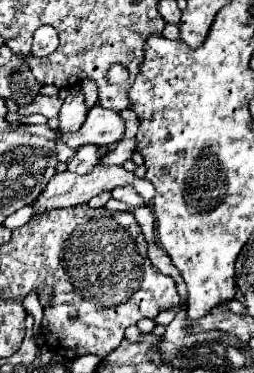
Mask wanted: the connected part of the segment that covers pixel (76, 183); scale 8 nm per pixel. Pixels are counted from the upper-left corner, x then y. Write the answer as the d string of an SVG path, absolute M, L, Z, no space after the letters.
M96 164L94 170L90 170L88 174L84 176L78 176L78 174L72 174L70 170L64 170L64 172L56 172L52 176L52 182L48 182L48 186L42 190L40 198L36 198L36 202L32 202L32 210L34 214L40 214L40 212L46 212L46 210L52 210L52 208L68 208L68 206L78 206L78 204L84 204L88 202L92 196L100 194L102 190L112 190L112 188L118 188L118 186L132 186L142 198L144 202L148 204L156 190L152 186L152 182L148 182L146 178L138 178L134 172L128 172L126 168L122 166L104 166L104 164Z

